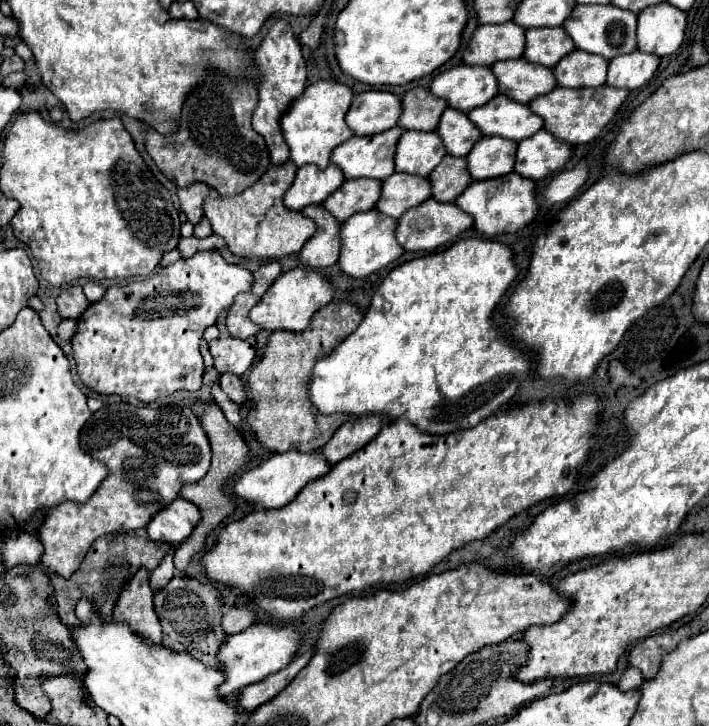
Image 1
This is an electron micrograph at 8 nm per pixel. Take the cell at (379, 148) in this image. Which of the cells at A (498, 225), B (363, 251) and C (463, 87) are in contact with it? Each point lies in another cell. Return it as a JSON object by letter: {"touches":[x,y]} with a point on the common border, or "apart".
{"A":"apart","B":"apart","C":"apart"}

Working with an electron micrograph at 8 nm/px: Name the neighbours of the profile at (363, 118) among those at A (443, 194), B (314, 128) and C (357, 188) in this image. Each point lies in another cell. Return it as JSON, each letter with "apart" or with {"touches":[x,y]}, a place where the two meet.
{"A":"apart","B":{"touches":[346,113]},"C":"apart"}

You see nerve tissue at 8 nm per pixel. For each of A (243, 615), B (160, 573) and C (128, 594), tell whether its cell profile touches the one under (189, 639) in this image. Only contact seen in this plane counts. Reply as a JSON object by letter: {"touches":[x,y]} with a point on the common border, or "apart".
{"A":{"touches":[220,624]},"B":{"touches":[165,584]},"C":{"touches":[157,616]}}

